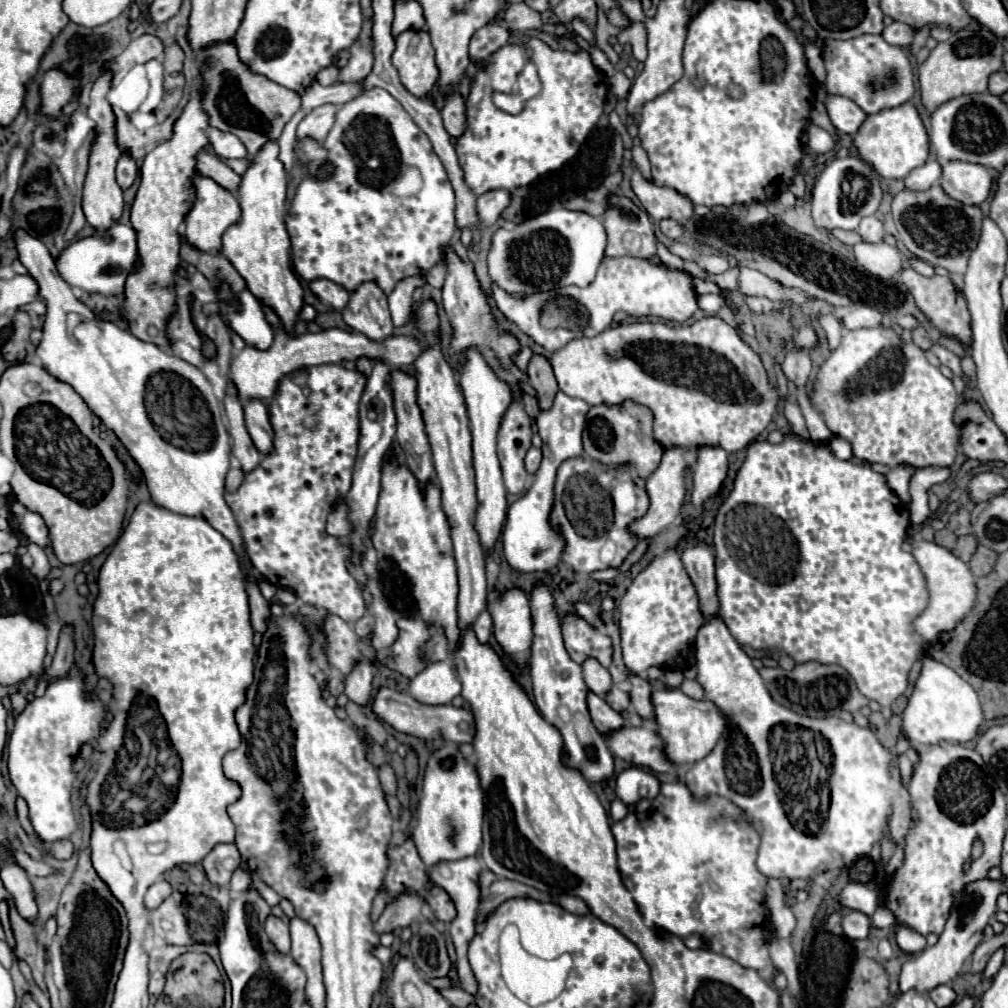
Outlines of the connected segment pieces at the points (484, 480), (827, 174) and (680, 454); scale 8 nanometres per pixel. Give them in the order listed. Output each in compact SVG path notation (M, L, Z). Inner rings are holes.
M475 348L467 350L465 354L465 364L459 376L459 386L465 394L467 414L471 422L471 438L473 438L473 466L475 466L475 478L477 478L477 484L475 484L477 486L477 510L475 510L473 526L479 536L479 544L483 552L493 554L493 548L499 540L499 534L507 516L507 500L505 500L507 490L501 480L501 466L499 466L499 458L495 452L495 444L497 444L499 422L507 406L513 402L513 394L511 394L511 388L495 376L491 366L487 366L485 358Z
M835 158L831 162L825 164L825 168L821 170L821 174L817 176L815 180L815 186L813 186L813 194L811 194L811 210L813 210L813 222L817 228L825 228L825 230L835 230L835 228L843 228L843 230L857 230L859 228L859 222L861 218L865 216L871 216L875 214L875 210L879 208L879 202L881 202L881 186L879 186L879 176L877 172L865 164L861 158ZM847 174L861 174L867 182L869 182L869 196L865 198L863 206L853 212L853 214L847 214L847 212L841 212L841 184L845 180Z
M667 448L661 460L661 466L647 478L645 482L645 490L649 494L649 510L645 516L633 520L627 530L637 538L637 540L645 540L645 538L653 538L659 532L663 532L681 512L681 504L685 500L685 468L693 466L697 458L697 450L685 450L685 448Z

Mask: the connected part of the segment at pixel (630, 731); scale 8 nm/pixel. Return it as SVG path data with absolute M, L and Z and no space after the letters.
M649 722L635 728L635 726L623 726L617 730L611 730L603 734L609 750L619 756L625 762L631 762L635 766L647 766L653 772L669 772L675 766L667 762L663 754L663 742L655 732L655 726Z

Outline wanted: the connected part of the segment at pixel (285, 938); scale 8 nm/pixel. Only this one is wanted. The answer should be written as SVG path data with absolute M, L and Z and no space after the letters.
M275 916L267 918L265 932L267 932L267 936L271 938L271 942L275 944L277 952L289 954L289 926L287 926L283 920L279 920L279 918L275 918Z

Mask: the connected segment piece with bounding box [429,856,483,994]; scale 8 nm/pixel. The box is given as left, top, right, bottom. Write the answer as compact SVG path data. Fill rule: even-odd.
M471 856L471 858L461 858L459 862L439 862L429 872L431 882L441 886L457 906L457 918L449 924L449 928L451 928L451 938L453 938L453 944L457 950L459 982L461 982L461 988L469 994L475 994L475 990L477 990L477 982L475 982L471 968L469 968L469 962L467 962L467 946L469 946L471 938L475 936L475 916L477 916L477 904L479 904L479 894L481 894L477 878L481 874L481 868L483 868L481 860L477 856Z

